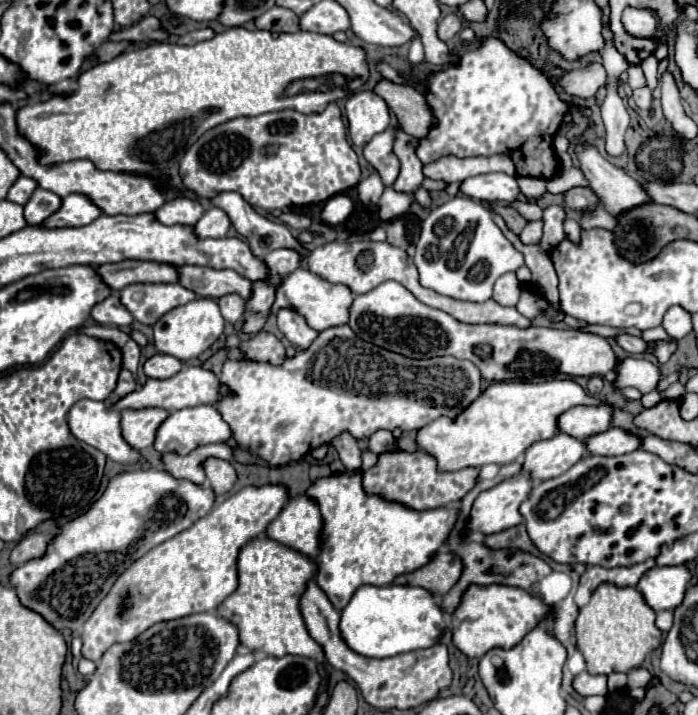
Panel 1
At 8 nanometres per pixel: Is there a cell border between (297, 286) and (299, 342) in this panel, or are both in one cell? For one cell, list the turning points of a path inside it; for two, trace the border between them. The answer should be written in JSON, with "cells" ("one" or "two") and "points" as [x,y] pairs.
{"cells":"two","points":[[275,313],[280,308],[292,308],[292,310],[296,310],[296,312],[304,316],[308,324],[319,333]]}

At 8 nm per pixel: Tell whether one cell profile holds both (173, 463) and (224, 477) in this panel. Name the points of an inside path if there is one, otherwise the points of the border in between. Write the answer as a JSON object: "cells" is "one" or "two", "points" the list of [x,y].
{"cells":"two","points":[[206,485],[207,478],[203,467],[204,460],[206,460],[207,457],[223,457],[223,459],[230,461]]}

